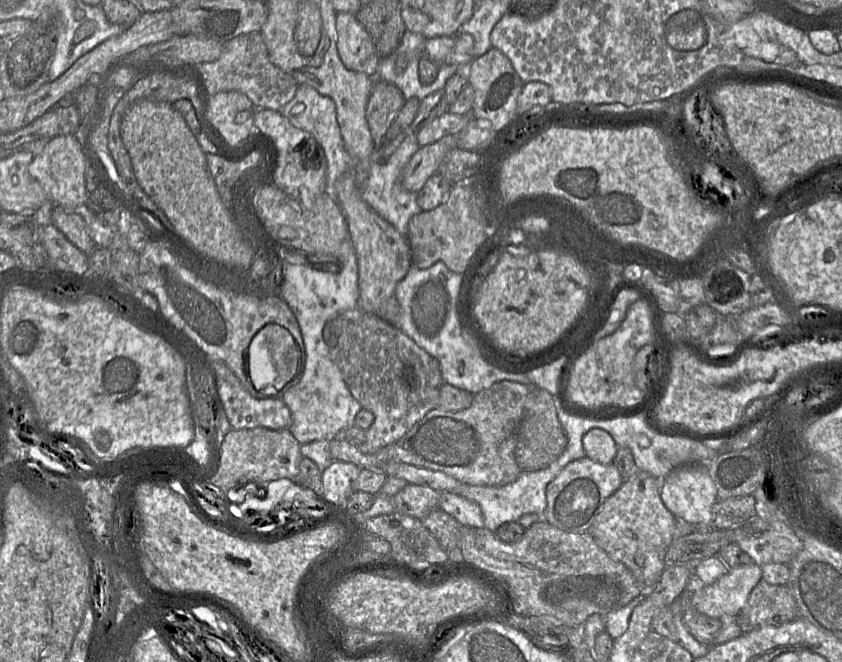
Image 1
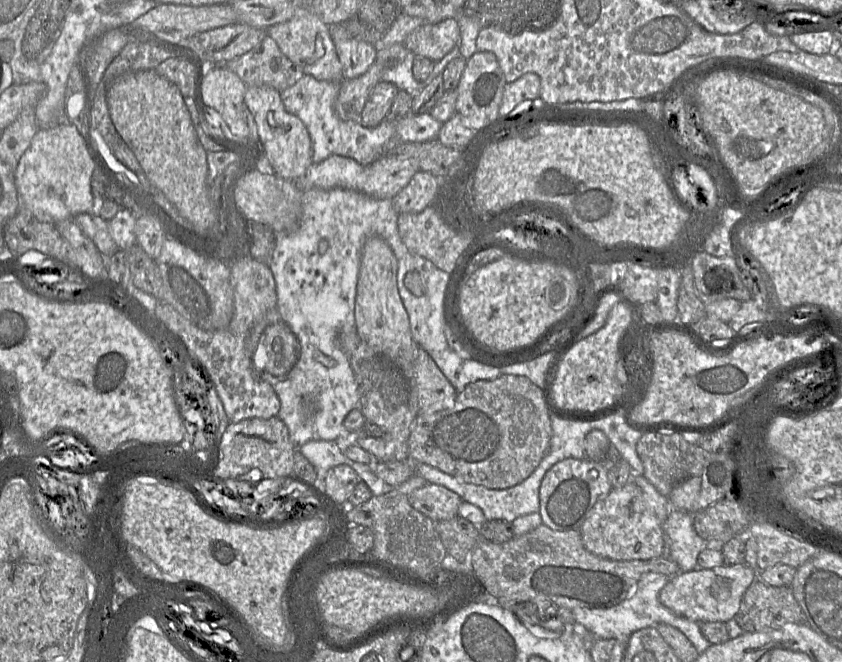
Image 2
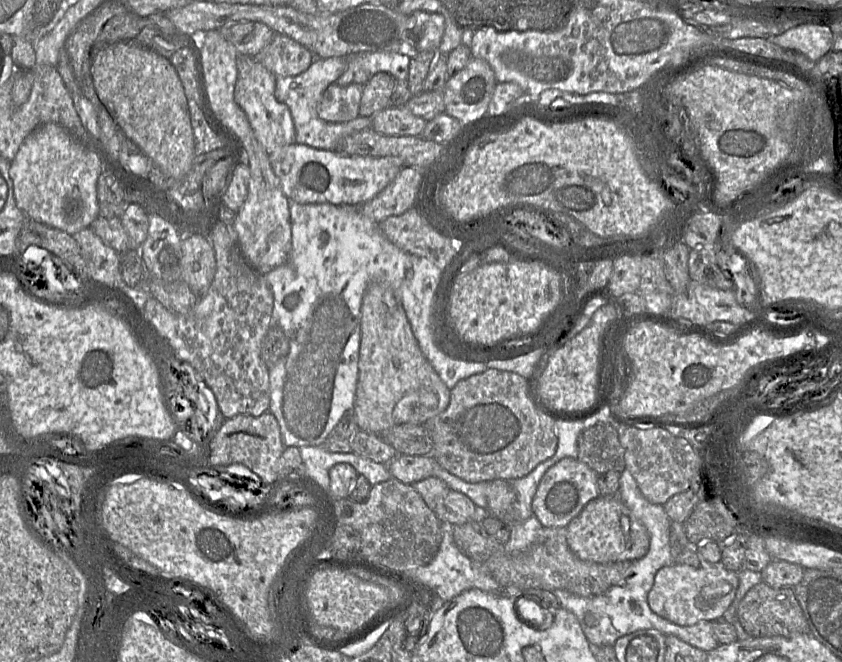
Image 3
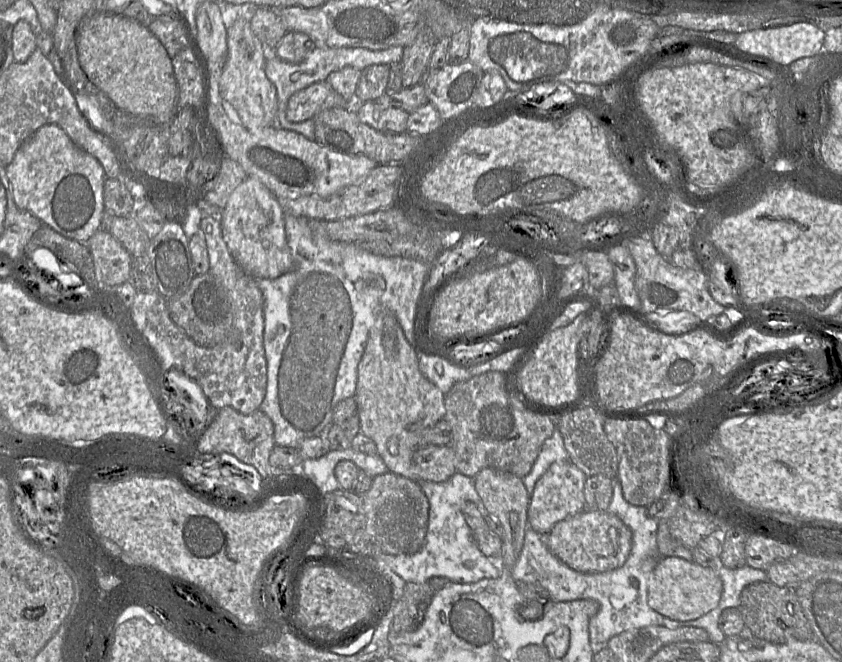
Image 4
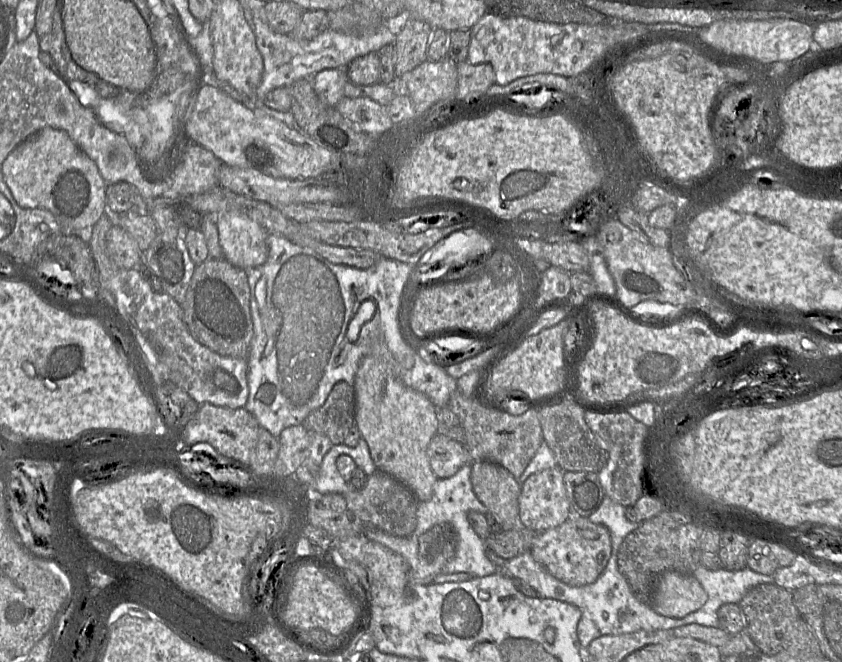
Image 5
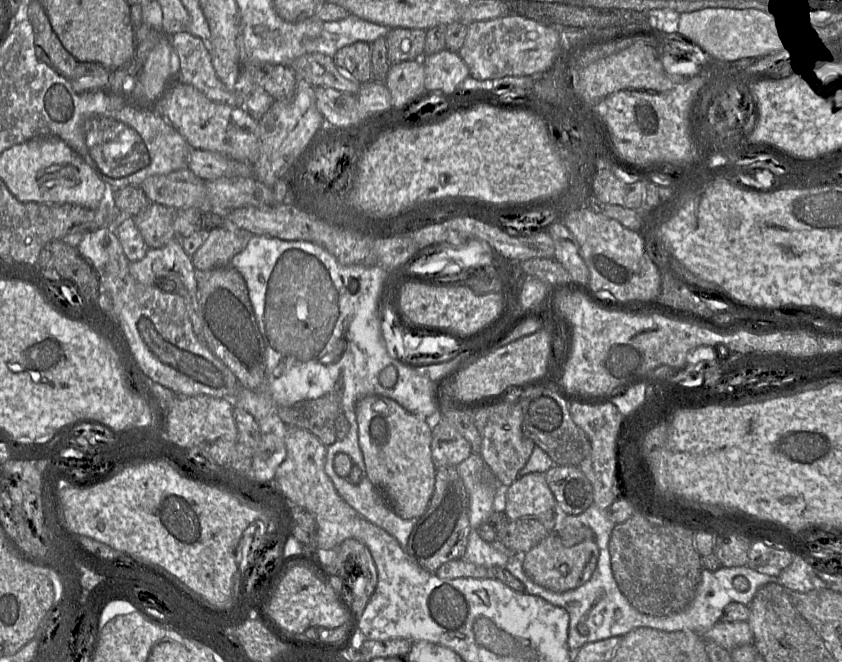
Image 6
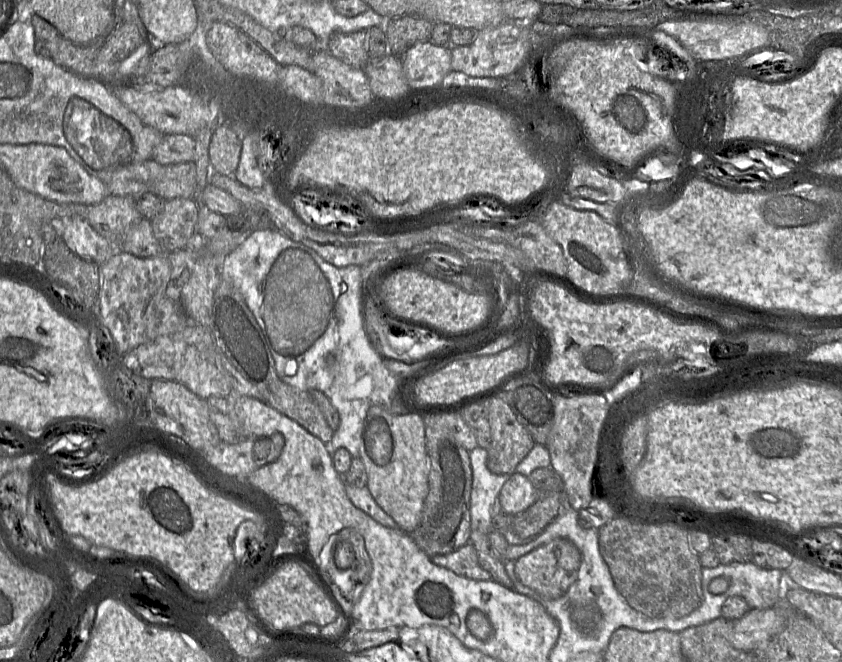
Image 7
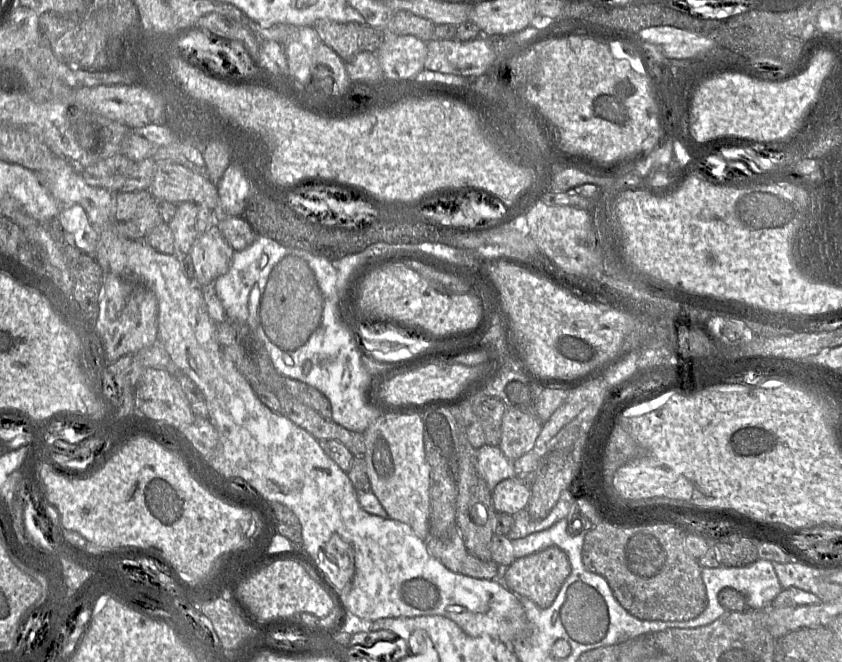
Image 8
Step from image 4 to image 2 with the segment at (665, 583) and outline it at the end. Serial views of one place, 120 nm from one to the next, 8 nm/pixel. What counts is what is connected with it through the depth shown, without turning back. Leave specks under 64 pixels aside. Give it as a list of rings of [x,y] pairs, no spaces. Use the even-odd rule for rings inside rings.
[[[746,564],[721,565],[708,569],[698,567],[670,577],[658,598],[664,607],[694,622],[726,623],[735,617],[744,593],[756,578],[758,578],[758,569]]]

